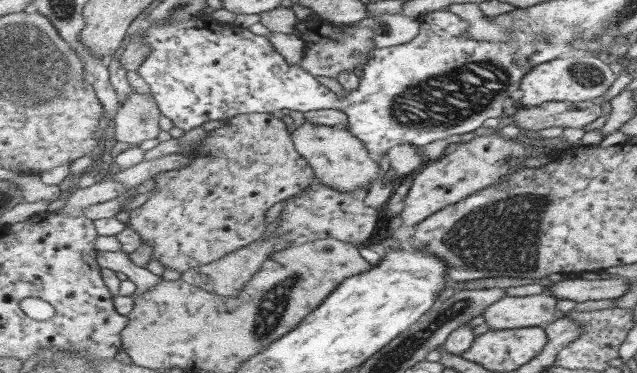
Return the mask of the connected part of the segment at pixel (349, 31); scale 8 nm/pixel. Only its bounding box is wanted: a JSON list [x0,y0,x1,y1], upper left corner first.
[297,17,378,79]

